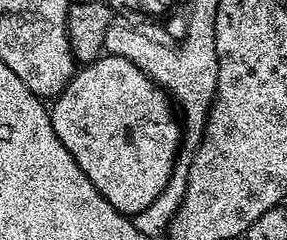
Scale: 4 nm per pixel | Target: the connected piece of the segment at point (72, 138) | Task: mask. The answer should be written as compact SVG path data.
M101 54L92 64L78 67L72 82L52 101L49 108L51 126L59 134L59 142L67 146L67 154L79 162L79 170L91 178L91 186L125 216L137 216L167 186L173 173L173 165L179 159L177 147L183 144L183 128L175 115L175 104L168 92L156 84L143 70L122 56Z

